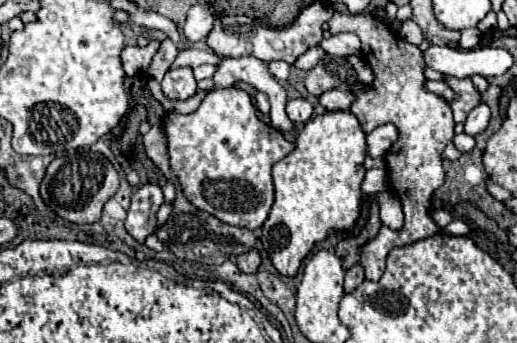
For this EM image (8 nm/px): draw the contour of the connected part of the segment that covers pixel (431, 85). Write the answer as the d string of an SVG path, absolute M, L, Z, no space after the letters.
M426 81L426 91L436 93L440 97L448 97L448 99L454 99L456 97L456 93L444 81Z

